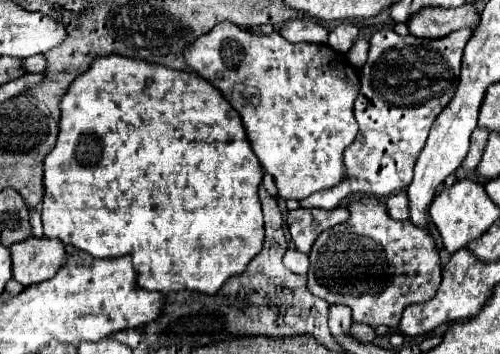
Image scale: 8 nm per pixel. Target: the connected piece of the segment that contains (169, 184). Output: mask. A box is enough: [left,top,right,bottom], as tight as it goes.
[44,54,264,294]

